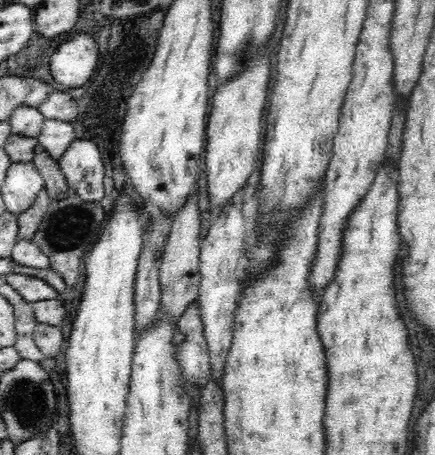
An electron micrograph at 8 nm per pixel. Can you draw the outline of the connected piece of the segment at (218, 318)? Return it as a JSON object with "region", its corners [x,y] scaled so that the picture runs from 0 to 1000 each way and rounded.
{"region":[[[524,442],[524,448],[506,459],[501,486],[483,497],[478,514],[462,534],[457,565],[462,615],[453,666],[457,666],[462,710],[469,712],[485,833],[497,837],[497,844],[515,835],[515,802],[531,767],[538,730],[543,664],[549,653],[543,589],[566,530],[566,481],[556,459],[556,448]]]}

